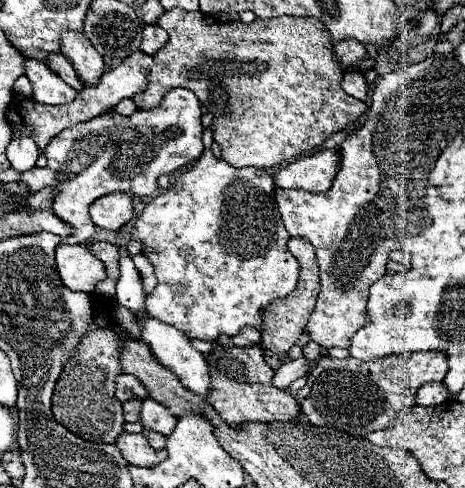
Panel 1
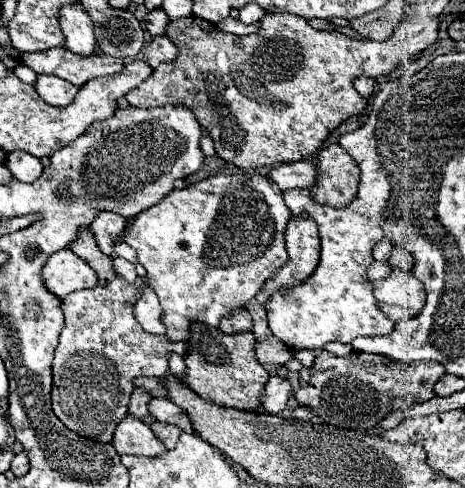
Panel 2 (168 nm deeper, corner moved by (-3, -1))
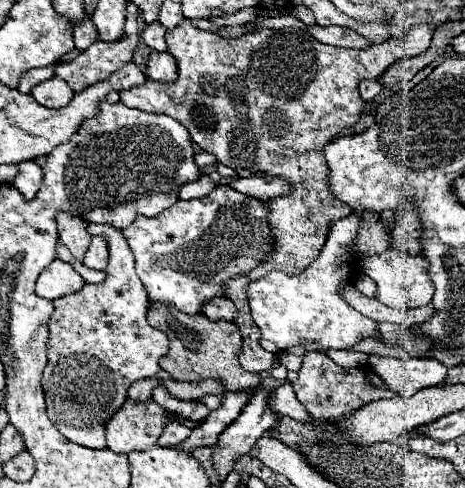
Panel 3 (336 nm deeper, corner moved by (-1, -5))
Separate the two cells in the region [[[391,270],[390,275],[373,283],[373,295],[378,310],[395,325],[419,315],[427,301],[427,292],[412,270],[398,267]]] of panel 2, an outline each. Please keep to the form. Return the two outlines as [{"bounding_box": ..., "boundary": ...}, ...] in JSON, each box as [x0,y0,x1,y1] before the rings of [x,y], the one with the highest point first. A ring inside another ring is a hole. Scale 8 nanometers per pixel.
[{"bounding_box":[373,267,427,311],"boundary":[[[391,267],[390,275],[373,283],[376,302],[407,307],[422,311],[427,301],[424,283],[412,273],[398,267]]]},{"bounding_box":[377,302,419,325],"boundary":[[[377,302],[377,307],[381,313],[386,315],[386,317],[391,320],[393,325],[402,320],[413,319],[419,315],[419,311],[398,305],[389,305],[386,303]]]}]

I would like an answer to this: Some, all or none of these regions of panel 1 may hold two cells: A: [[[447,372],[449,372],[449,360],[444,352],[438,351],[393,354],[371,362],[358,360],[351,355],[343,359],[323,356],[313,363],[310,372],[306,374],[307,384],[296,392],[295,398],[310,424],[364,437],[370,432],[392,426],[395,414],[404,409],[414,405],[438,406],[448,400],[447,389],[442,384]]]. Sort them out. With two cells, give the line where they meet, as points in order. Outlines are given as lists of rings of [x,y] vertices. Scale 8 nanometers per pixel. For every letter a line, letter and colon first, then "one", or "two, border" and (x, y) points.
A: two, border (441, 383), (439, 381), (423, 383), (415, 392), (416, 404)

